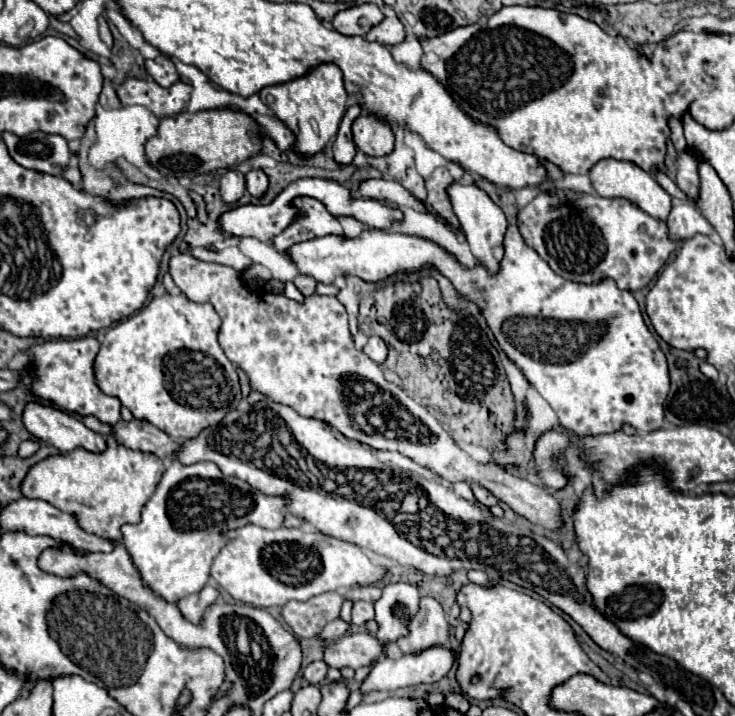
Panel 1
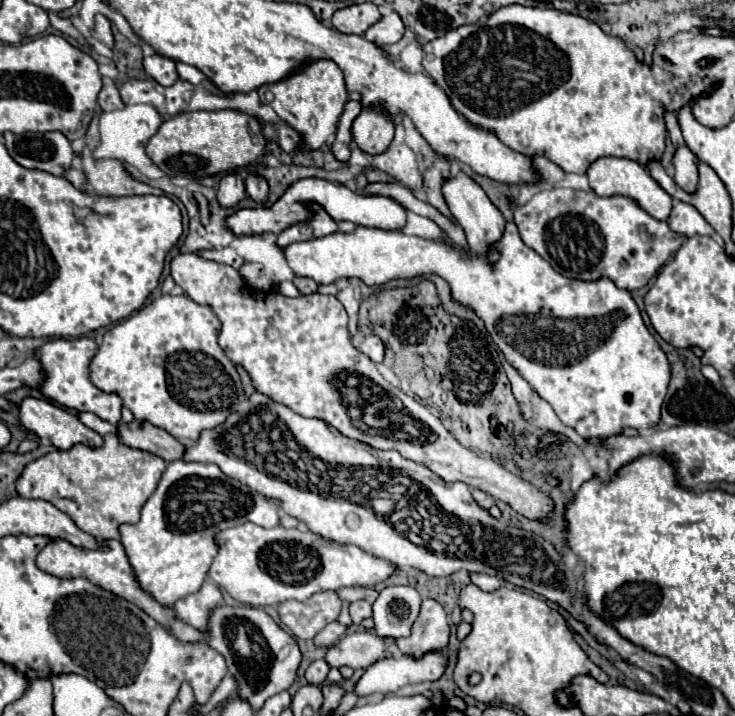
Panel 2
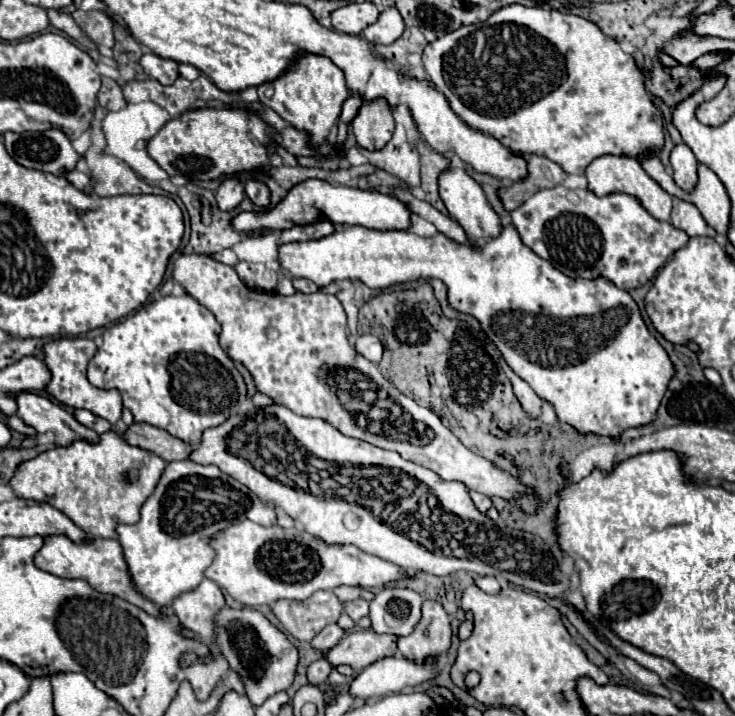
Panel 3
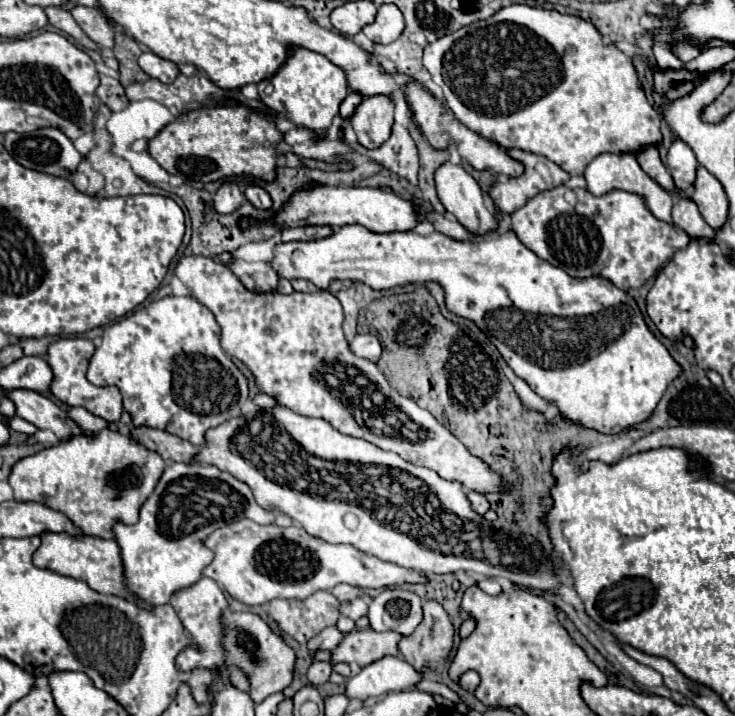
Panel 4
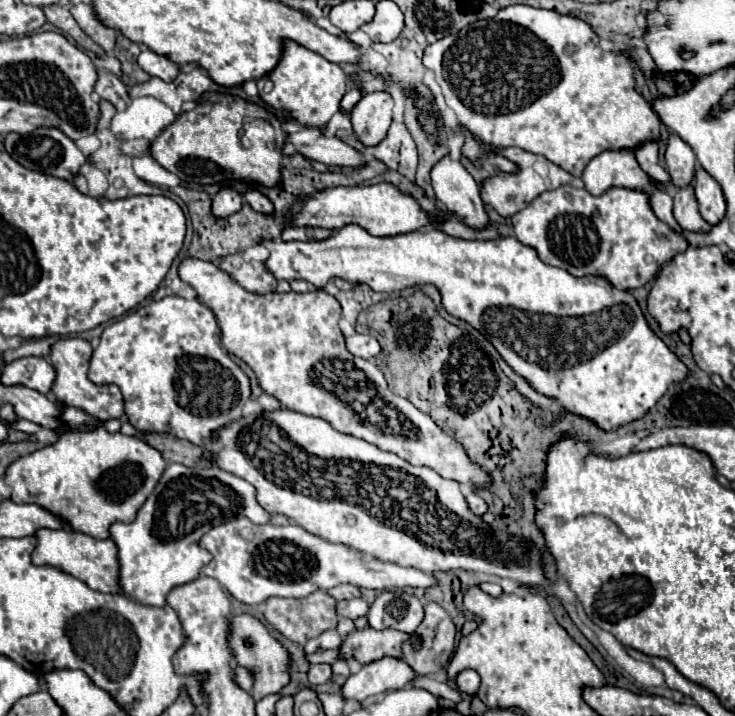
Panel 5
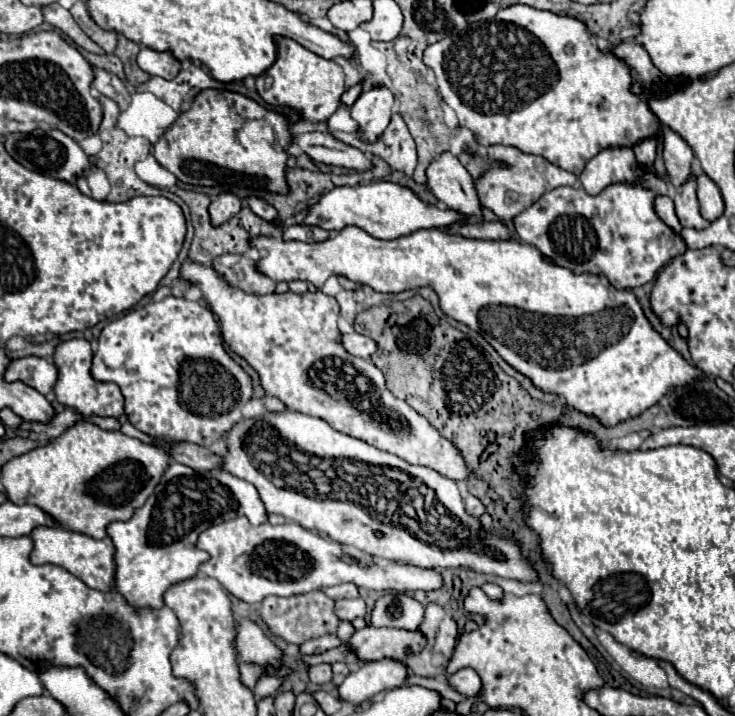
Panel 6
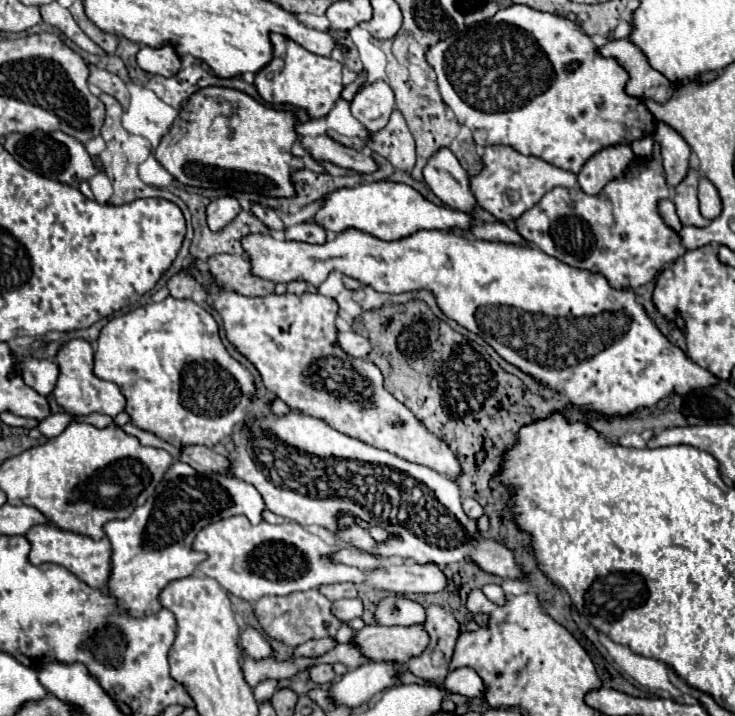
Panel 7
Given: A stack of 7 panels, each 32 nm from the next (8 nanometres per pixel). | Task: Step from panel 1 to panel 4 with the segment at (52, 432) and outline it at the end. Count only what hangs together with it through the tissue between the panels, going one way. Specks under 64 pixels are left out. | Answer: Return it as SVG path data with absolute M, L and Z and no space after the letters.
M12 390L6 396L16 404L16 414L20 418L34 424L38 430L52 430L58 436L58 442L66 442L72 436L94 436L92 432L82 430L64 408L40 392Z

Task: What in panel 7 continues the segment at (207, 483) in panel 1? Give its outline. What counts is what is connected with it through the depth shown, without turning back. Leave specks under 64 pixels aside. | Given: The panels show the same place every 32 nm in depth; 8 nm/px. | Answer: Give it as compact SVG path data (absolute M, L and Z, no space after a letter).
M174 462L168 472L164 474L162 482L156 486L156 494L146 500L144 506L136 508L128 520L112 520L104 526L106 536L112 542L112 576L108 580L108 592L118 598L120 608L126 608L128 614L132 616L146 616L152 612L158 612L162 608L160 604L160 592L174 580L188 578L194 574L196 566L206 558L204 552L192 550L196 532L206 528L212 522L238 516L242 514L252 522L260 524L262 522L262 512L264 512L264 502L258 494L258 490L230 474L220 474L220 472L210 472L210 474L200 474L194 468L190 468L184 462Z

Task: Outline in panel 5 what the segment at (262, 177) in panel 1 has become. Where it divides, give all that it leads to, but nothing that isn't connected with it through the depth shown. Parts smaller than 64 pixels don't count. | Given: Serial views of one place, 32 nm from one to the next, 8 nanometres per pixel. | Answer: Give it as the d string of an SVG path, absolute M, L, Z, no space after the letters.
M252 188L252 190L248 190L246 194L244 194L244 198L246 198L246 202L254 208L254 210L258 210L258 212L262 212L262 214L272 214L274 212L274 206L272 206L272 202L268 200L268 196L264 196L260 190L256 190L256 188Z

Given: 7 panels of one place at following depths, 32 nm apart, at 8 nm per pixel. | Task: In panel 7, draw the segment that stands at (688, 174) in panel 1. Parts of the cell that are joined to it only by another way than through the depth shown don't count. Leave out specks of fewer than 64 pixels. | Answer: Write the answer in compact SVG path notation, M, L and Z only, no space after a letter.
M656 124L656 132L652 134L656 142L662 146L662 160L664 160L664 170L666 170L666 182L672 186L678 186L688 174L690 168L690 146L686 140L666 124Z

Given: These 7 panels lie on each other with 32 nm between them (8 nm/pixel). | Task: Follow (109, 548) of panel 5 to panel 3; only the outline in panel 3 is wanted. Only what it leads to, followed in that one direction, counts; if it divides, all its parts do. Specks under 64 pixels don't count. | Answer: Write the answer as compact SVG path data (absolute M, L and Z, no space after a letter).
M48 536L44 542L44 548L36 554L36 566L40 570L46 570L50 574L56 574L60 578L86 578L96 590L100 592L108 592L114 596L120 596L132 604L136 604L138 608L142 608L144 612L148 612L150 616L160 618L162 610L158 604L154 604L152 600L148 600L146 596L142 596L132 584L130 572L128 572L128 564L124 560L124 552L118 540L104 540L104 538L96 538L88 544L74 544L72 540L68 540L66 536Z

